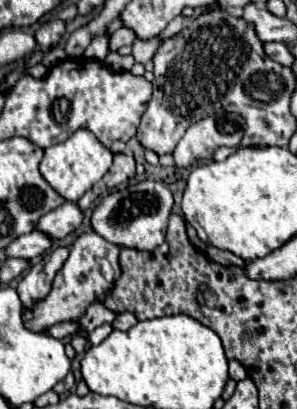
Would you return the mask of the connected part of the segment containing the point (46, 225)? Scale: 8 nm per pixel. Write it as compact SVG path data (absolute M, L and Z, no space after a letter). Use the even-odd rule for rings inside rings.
M66 201L58 209L42 215L42 219L36 223L36 229L46 233L50 239L64 239L74 227L82 223L82 211L76 203Z

